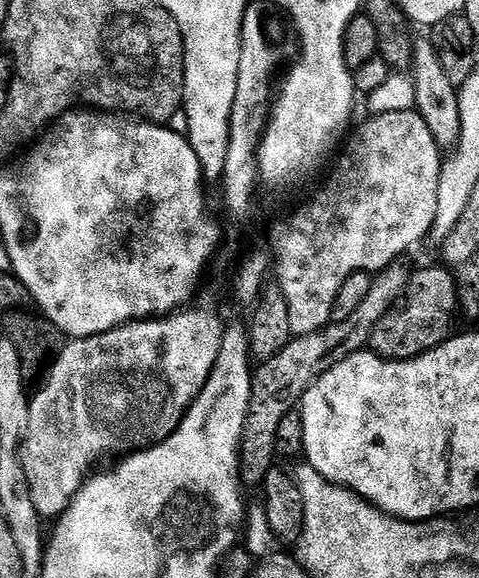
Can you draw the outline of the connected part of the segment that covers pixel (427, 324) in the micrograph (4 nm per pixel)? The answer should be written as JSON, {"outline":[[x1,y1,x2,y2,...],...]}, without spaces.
{"outline":[[427,266,424,270,415,270,403,295,392,306,383,320,376,326,371,336,370,349,388,362,408,362,410,358,421,356,452,337,451,325,455,322,455,310,460,309,460,284,447,266]]}

